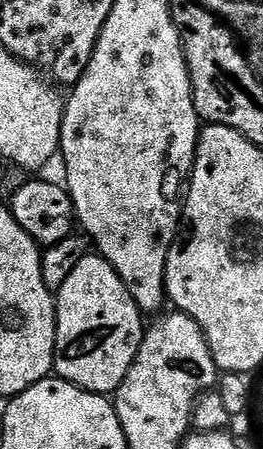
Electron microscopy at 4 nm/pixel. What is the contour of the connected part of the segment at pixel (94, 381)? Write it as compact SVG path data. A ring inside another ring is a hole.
M86 255L75 266L75 271L63 282L63 287L56 290L57 302L57 338L55 339L55 355L53 356L53 373L86 389L102 395L116 394L123 383L127 371L131 371L131 363L135 363L135 355L139 355L139 347L145 338L146 322L143 320L141 308L131 299L131 291L119 279L119 275L100 255Z

